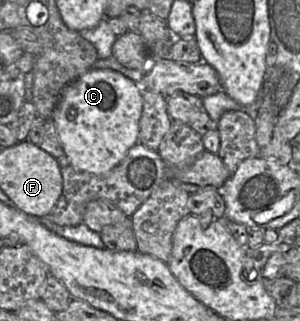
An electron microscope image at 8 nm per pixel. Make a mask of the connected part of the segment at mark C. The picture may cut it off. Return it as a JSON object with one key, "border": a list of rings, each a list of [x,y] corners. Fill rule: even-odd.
{"border":[[[90,69],[68,84],[61,93],[52,119],[70,165],[81,172],[103,175],[120,164],[128,151],[139,142],[139,122],[143,109],[140,85],[111,69]]]}

